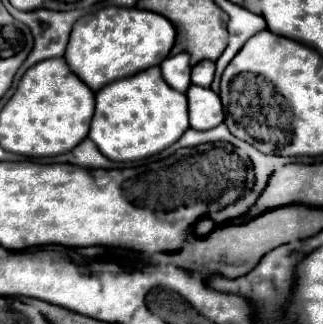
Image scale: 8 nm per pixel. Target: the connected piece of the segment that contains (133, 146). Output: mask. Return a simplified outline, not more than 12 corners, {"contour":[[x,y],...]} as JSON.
{"contour":[[153,66],[97,92],[89,138],[133,162],[175,144],[187,96]]}

